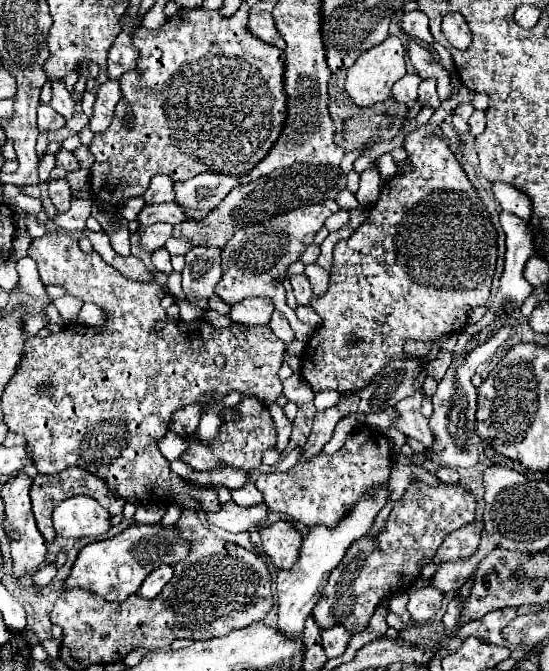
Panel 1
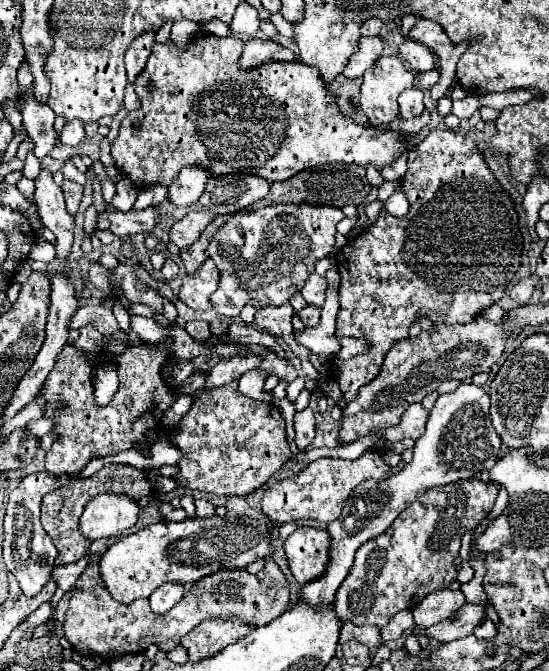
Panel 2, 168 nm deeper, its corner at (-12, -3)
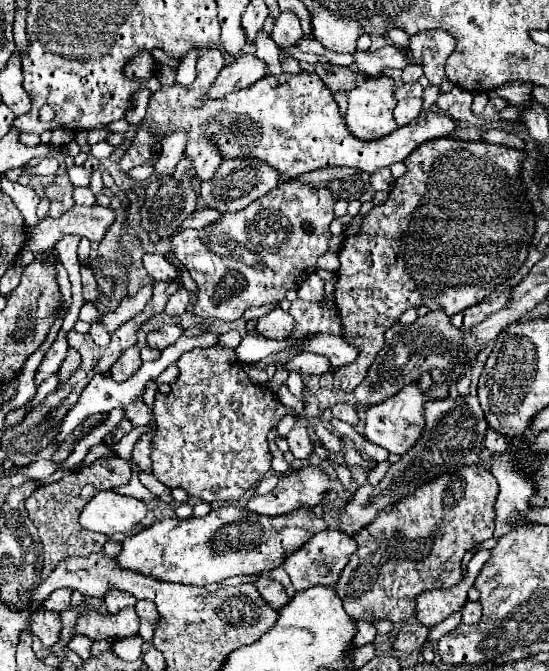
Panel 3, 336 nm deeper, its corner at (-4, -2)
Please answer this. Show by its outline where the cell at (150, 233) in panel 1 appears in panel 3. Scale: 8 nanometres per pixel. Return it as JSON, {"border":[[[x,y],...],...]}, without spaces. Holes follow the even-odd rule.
{"border":[[[200,208],[200,210],[194,210],[192,214],[188,214],[188,218],[180,224],[178,230],[184,230],[184,228],[204,228],[210,222],[216,222],[216,218],[220,218],[220,212],[218,210]]]}

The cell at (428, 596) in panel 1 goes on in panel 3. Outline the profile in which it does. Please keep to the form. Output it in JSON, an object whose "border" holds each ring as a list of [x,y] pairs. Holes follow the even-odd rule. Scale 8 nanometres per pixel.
{"border":[[[480,550],[478,554],[474,554],[472,560],[468,562],[468,574],[464,576],[464,580],[458,586],[448,588],[448,590],[422,592],[416,598],[416,618],[426,626],[436,626],[442,620],[446,620],[452,612],[456,612],[466,602],[466,594],[472,588],[472,584],[474,584],[480,568],[488,560],[488,556],[490,556],[488,550]]]}

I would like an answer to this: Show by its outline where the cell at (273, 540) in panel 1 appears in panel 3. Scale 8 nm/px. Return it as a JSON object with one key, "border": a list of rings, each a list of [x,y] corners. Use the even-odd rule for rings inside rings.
{"border":[[[322,530],[318,534],[314,534],[304,546],[300,546],[296,552],[292,552],[290,556],[286,556],[284,560],[284,570],[290,576],[294,590],[302,592],[306,588],[312,588],[316,584],[324,584],[324,586],[334,586],[340,570],[344,568],[348,556],[356,550],[356,542],[354,538],[348,538],[344,532],[340,530]]]}

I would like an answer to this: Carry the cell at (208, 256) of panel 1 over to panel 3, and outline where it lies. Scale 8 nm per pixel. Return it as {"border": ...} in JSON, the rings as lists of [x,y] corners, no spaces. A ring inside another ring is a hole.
{"border":[[[180,288],[176,294],[172,294],[172,296],[170,296],[170,300],[168,300],[168,304],[166,304],[164,312],[166,312],[166,314],[170,314],[170,316],[184,314],[184,312],[186,312],[186,308],[188,308],[190,296],[192,296],[192,294],[190,294],[190,290]]]}

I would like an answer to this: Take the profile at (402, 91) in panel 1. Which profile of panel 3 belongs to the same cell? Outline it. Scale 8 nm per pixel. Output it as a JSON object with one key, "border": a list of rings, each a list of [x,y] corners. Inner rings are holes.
{"border":[[[404,98],[394,108],[394,120],[398,126],[406,126],[420,116],[422,100],[420,98]]]}

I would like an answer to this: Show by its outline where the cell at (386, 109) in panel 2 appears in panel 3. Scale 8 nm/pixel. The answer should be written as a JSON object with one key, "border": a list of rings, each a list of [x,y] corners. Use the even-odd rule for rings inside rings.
{"border":[[[380,74],[380,76],[372,76],[366,78],[362,84],[358,84],[350,94],[350,104],[346,110],[346,124],[350,128],[352,134],[356,134],[356,138],[362,140],[374,140],[374,138],[382,138],[386,134],[390,134],[392,130],[396,130],[396,122],[392,116],[392,110],[396,106],[396,98],[394,98],[394,78]]]}

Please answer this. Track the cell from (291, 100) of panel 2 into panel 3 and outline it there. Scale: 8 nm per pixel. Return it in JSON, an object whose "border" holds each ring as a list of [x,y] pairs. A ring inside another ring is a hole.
{"border":[[[202,50],[196,64],[198,76],[190,86],[174,82],[168,88],[160,86],[160,90],[150,96],[148,114],[136,126],[136,136],[118,162],[120,170],[128,172],[134,166],[152,162],[158,158],[158,154],[154,154],[154,144],[162,144],[162,138],[172,136],[176,130],[184,130],[188,140],[214,140],[216,148],[224,154],[224,160],[256,158],[278,170],[282,180],[290,180],[304,172],[328,166],[350,166],[374,174],[384,166],[404,162],[416,146],[432,138],[448,136],[454,130],[454,122],[446,114],[426,112],[418,116],[416,122],[396,128],[388,136],[378,140],[360,140],[350,134],[330,90],[324,86],[316,72],[308,70],[298,74],[266,76],[242,92],[226,94],[222,100],[210,100],[206,94],[222,70],[222,60],[222,50]]]}

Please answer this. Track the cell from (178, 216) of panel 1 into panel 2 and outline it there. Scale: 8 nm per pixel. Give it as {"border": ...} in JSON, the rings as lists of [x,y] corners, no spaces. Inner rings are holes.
{"border":[[[146,207],[142,211],[128,211],[128,213],[120,213],[120,211],[102,211],[98,213],[98,221],[96,221],[96,229],[104,231],[112,231],[116,237],[124,239],[128,235],[134,233],[148,233],[154,229],[158,219],[158,213],[154,211],[154,207]]]}

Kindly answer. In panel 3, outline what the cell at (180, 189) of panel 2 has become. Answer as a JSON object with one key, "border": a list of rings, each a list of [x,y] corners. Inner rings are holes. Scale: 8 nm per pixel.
{"border":[[[210,140],[188,142],[186,150],[184,150],[184,158],[188,158],[192,162],[196,180],[200,180],[200,182],[210,180],[212,174],[222,164],[222,154],[220,154],[220,150],[216,150],[216,146]]]}

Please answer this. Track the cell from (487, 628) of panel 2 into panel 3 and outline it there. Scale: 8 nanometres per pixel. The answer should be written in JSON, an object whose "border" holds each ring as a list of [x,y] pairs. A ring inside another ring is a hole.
{"border":[[[466,602],[464,612],[462,612],[462,622],[474,626],[474,624],[480,622],[480,618],[482,618],[482,606],[480,606],[480,602]]]}

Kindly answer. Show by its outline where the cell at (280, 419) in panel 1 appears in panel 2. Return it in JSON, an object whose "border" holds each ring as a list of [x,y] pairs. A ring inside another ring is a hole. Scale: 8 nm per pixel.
{"border":[[[310,407],[294,415],[294,429],[296,429],[296,445],[300,451],[304,451],[306,447],[312,445],[312,439],[316,433],[316,419]]]}

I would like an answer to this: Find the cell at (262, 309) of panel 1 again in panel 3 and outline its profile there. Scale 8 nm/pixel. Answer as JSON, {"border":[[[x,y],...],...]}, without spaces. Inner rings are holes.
{"border":[[[280,306],[272,308],[272,312],[264,314],[256,322],[256,332],[266,338],[272,338],[272,340],[284,340],[292,330],[294,330],[292,316],[288,312],[284,312]]]}

